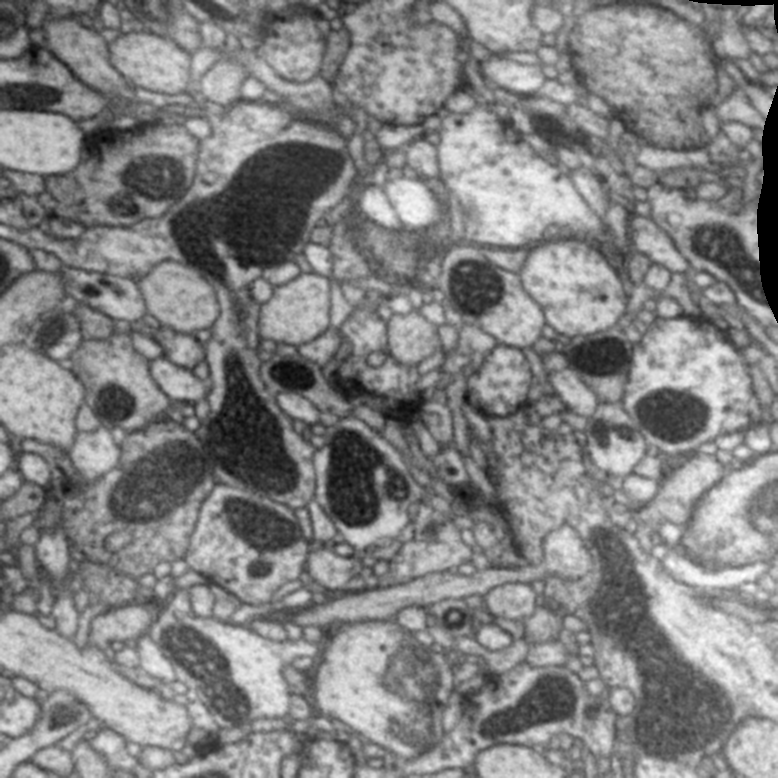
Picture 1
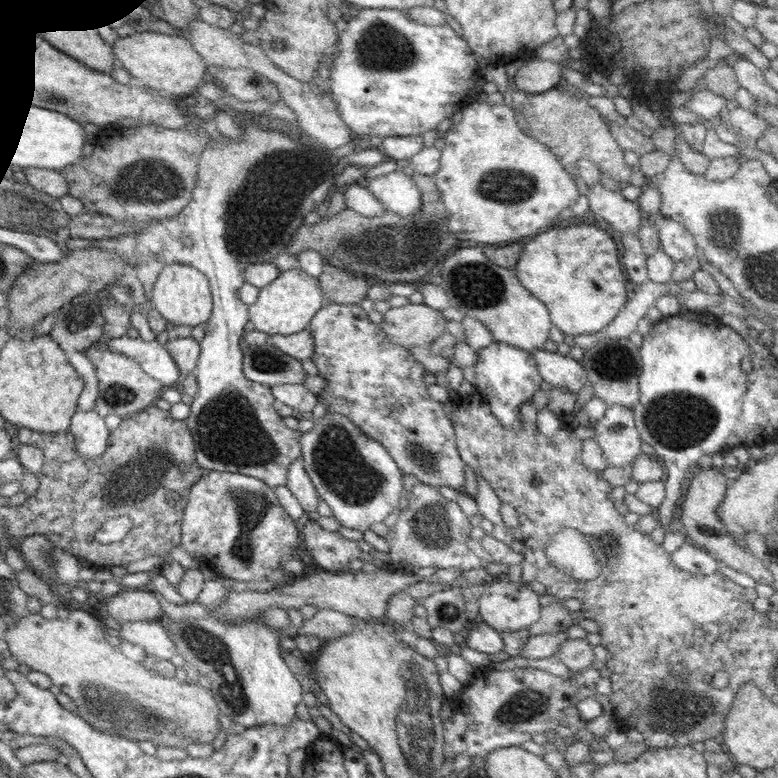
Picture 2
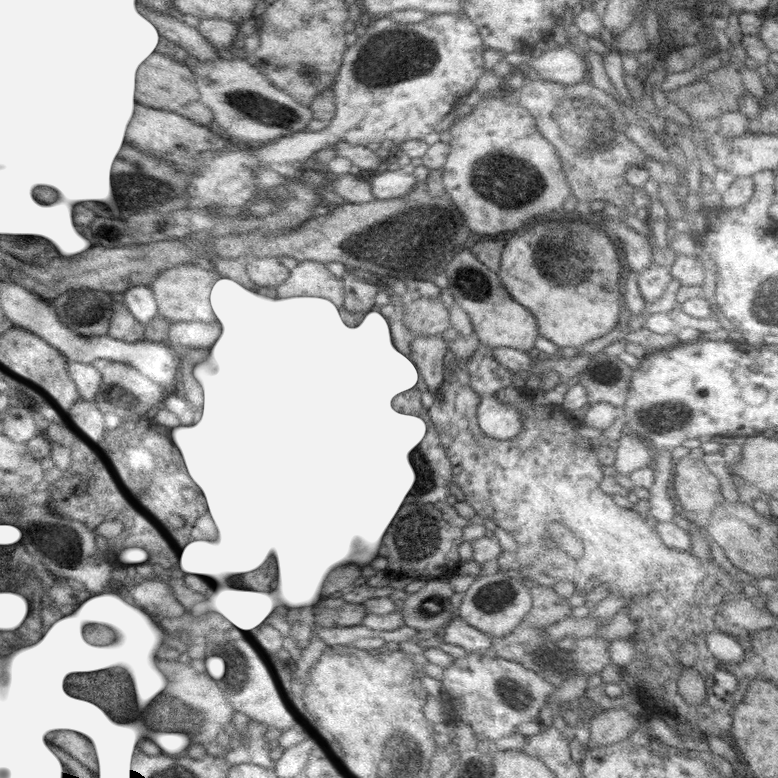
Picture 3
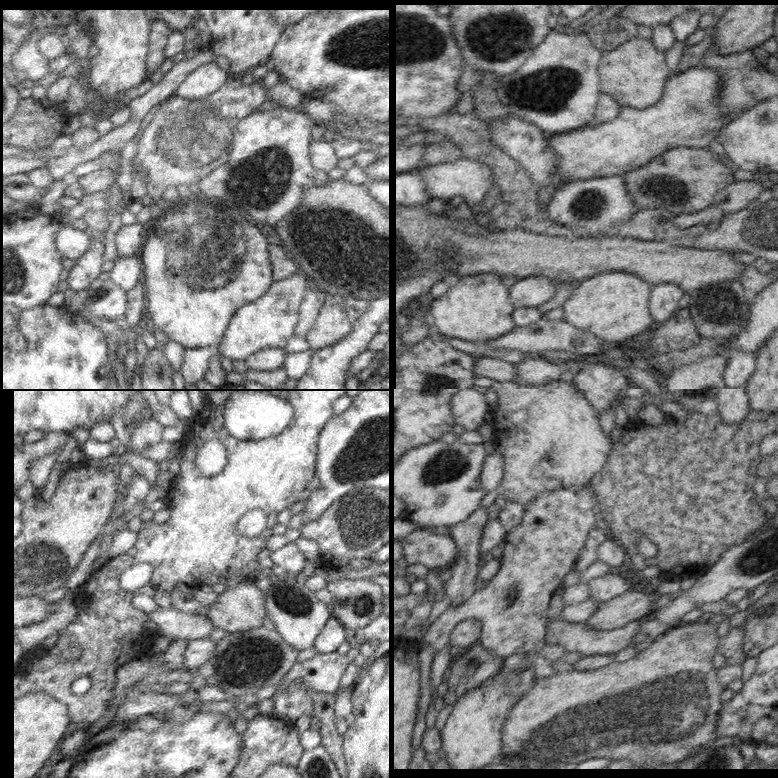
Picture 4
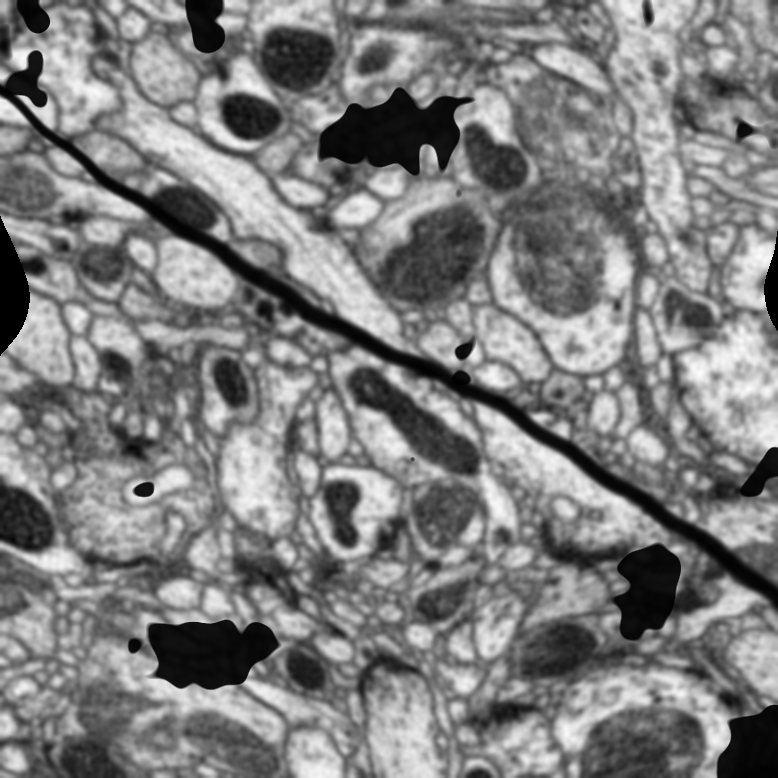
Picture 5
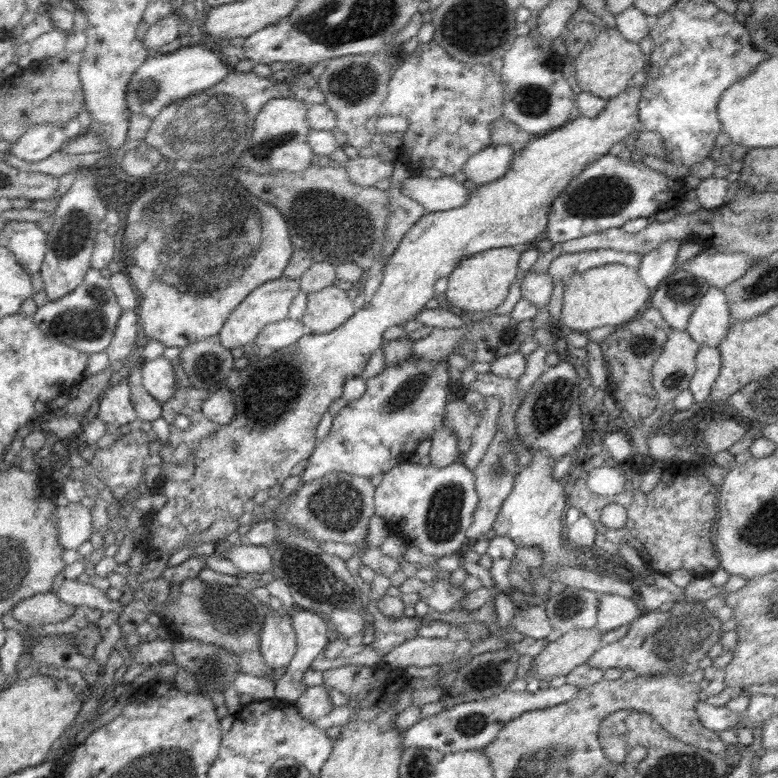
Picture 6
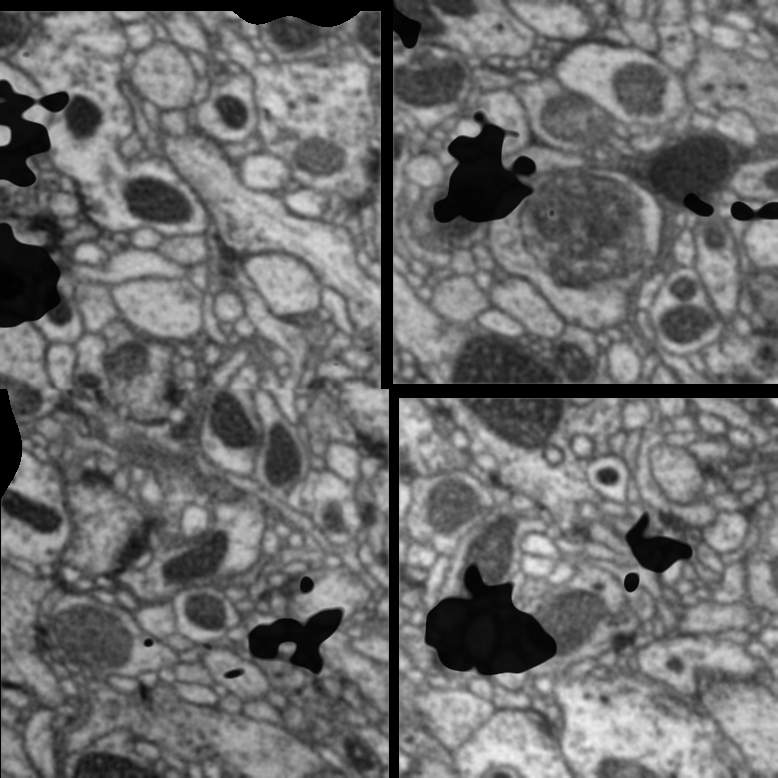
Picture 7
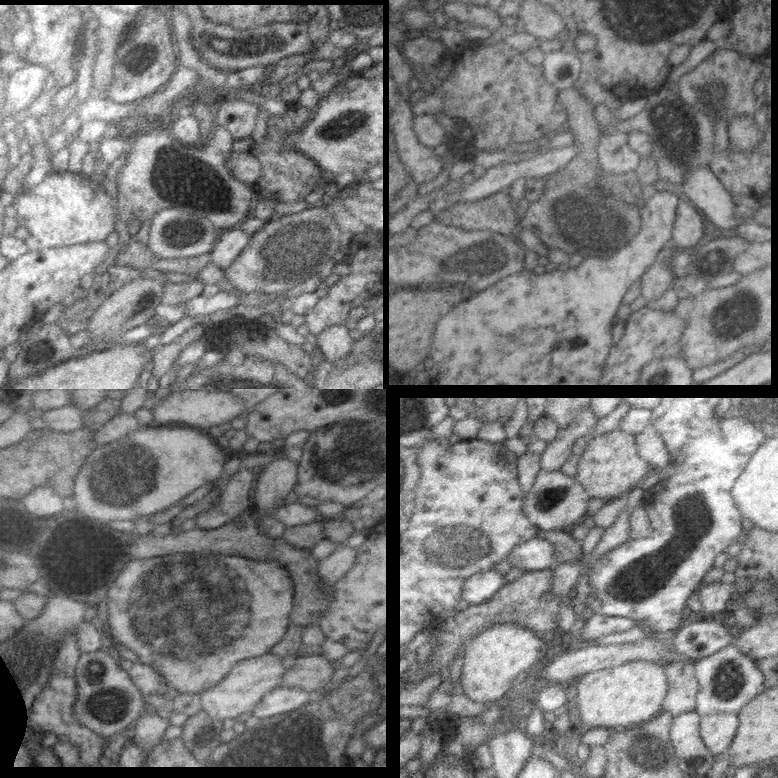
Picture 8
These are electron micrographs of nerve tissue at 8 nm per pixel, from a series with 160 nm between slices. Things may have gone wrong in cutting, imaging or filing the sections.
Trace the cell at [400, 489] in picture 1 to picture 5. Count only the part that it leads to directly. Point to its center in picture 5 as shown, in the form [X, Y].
[356, 512]

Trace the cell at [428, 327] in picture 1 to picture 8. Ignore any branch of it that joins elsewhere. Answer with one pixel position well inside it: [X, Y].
[312, 673]

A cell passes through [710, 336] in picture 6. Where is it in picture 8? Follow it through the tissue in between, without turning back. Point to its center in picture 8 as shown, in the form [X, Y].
[727, 681]

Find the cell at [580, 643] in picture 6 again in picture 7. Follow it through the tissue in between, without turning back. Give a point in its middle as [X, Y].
[245, 680]

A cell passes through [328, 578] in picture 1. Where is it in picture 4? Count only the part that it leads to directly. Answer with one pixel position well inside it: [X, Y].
[435, 551]

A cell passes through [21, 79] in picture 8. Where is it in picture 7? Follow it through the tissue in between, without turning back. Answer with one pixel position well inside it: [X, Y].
[343, 459]

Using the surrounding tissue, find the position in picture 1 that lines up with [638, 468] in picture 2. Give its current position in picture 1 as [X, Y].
[636, 461]

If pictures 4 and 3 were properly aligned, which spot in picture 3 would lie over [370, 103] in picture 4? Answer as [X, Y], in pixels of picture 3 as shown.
[404, 113]

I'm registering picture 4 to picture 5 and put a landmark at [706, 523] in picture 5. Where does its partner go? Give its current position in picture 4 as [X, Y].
[90, 506]

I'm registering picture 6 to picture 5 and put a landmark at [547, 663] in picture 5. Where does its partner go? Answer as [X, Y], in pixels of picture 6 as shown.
[224, 675]

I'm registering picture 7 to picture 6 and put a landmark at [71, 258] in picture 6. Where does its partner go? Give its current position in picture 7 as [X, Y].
[709, 253]

